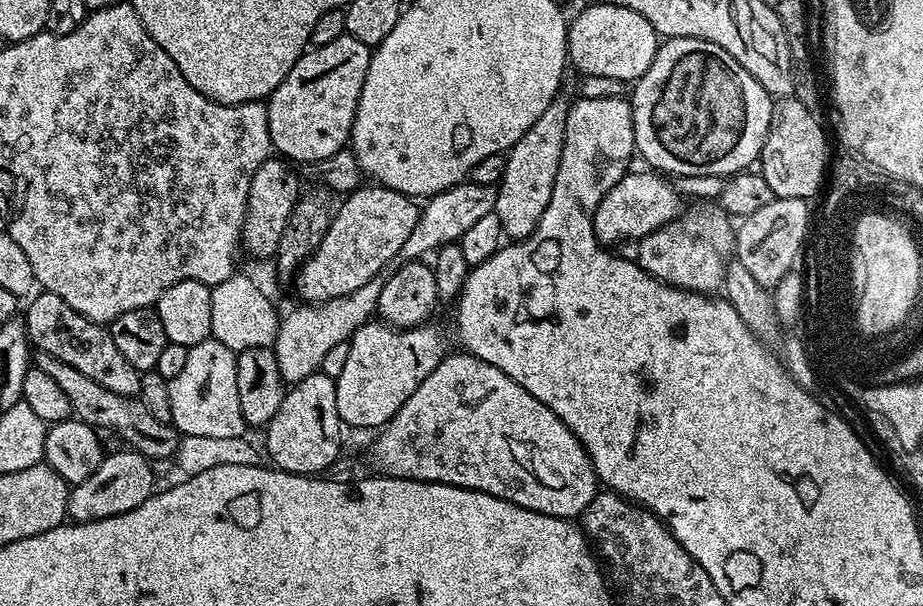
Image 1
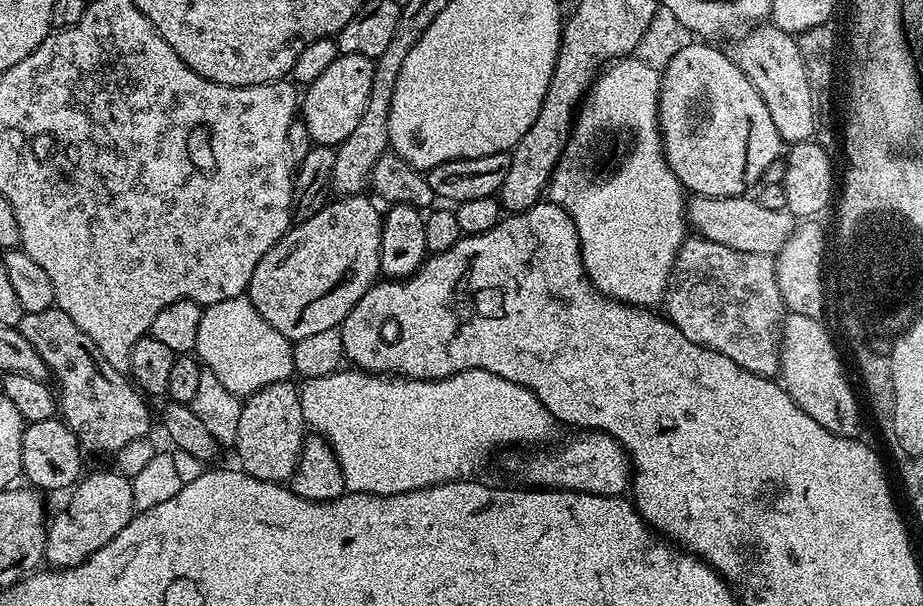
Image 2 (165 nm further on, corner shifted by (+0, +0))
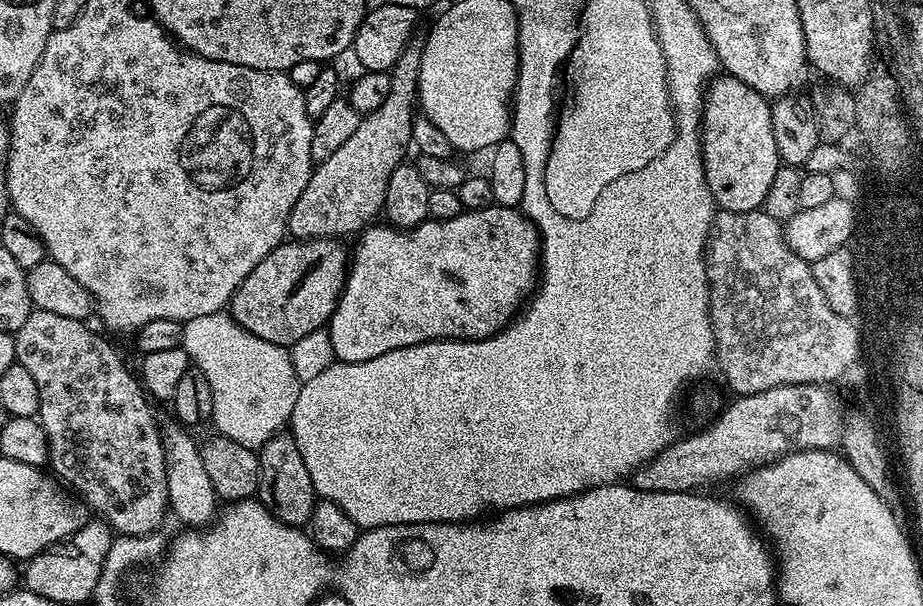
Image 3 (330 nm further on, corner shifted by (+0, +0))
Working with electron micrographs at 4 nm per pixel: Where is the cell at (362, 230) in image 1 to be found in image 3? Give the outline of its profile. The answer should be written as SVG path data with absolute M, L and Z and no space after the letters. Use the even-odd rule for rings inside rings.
M336 238L323 240L289 239L280 244L238 286L232 295L230 313L242 327L264 338L285 346L306 338L314 330L324 328L334 314L336 301L344 288L350 267L350 252Z

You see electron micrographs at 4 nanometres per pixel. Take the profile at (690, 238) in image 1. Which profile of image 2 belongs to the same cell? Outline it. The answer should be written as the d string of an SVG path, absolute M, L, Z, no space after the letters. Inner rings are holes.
M688 238L680 245L672 267L672 277L662 301L663 311L690 342L718 354L726 354L730 362L738 362L740 368L759 376L775 377L780 371L780 334L786 315L784 299L778 290L776 265L773 257L750 254L742 250L730 250L730 246L709 244L703 238Z

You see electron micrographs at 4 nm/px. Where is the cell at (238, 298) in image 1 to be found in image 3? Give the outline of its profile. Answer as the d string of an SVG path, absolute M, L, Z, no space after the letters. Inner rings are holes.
M227 311L204 314L185 321L183 325L181 348L189 356L189 361L205 374L210 382L211 393L214 394L211 421L216 426L215 431L242 446L258 450L287 425L298 400L302 382L294 371L291 351L285 345L268 342L250 334Z

